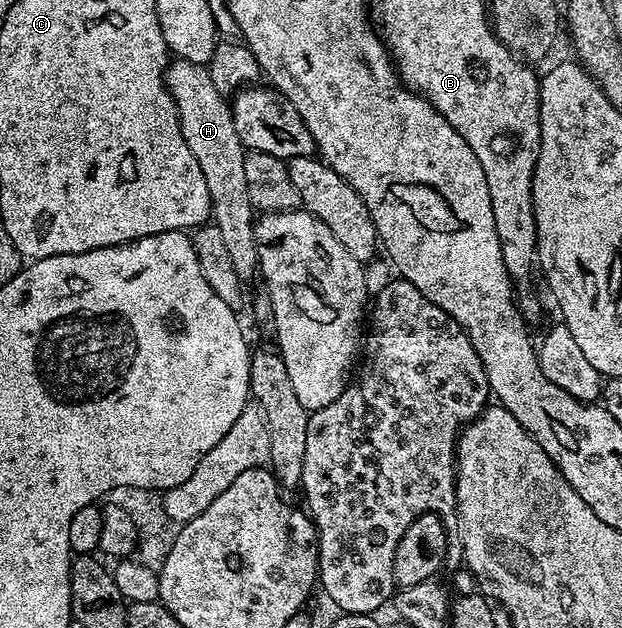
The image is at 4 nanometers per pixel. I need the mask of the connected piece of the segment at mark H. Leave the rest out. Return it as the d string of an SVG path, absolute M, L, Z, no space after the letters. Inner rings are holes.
M172 59L163 73L163 81L167 83L169 94L177 106L177 114L181 122L181 134L185 134L185 146L193 153L193 158L204 175L206 190L211 202L212 223L222 235L222 241L233 264L233 270L242 282L248 282L258 273L259 259L257 258L255 240L255 209L249 200L249 190L246 189L245 149L241 138L237 138L237 126L233 126L231 106L228 97L221 95L217 86L213 86L210 67L194 64L193 62Z

